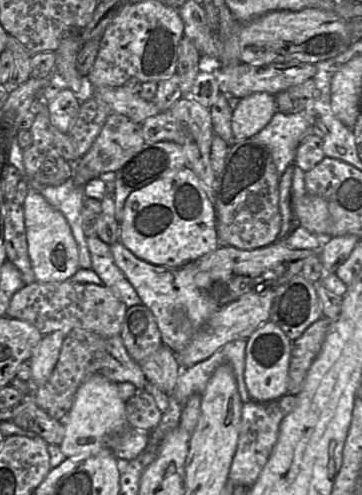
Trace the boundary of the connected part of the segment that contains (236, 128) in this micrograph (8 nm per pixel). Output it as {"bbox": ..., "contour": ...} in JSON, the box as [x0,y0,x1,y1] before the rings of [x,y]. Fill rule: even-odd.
{"bbox":[231,92,278,141],"contour":[[[257,92],[238,100],[232,113],[231,129],[236,141],[259,133],[278,112],[275,95]]]}

